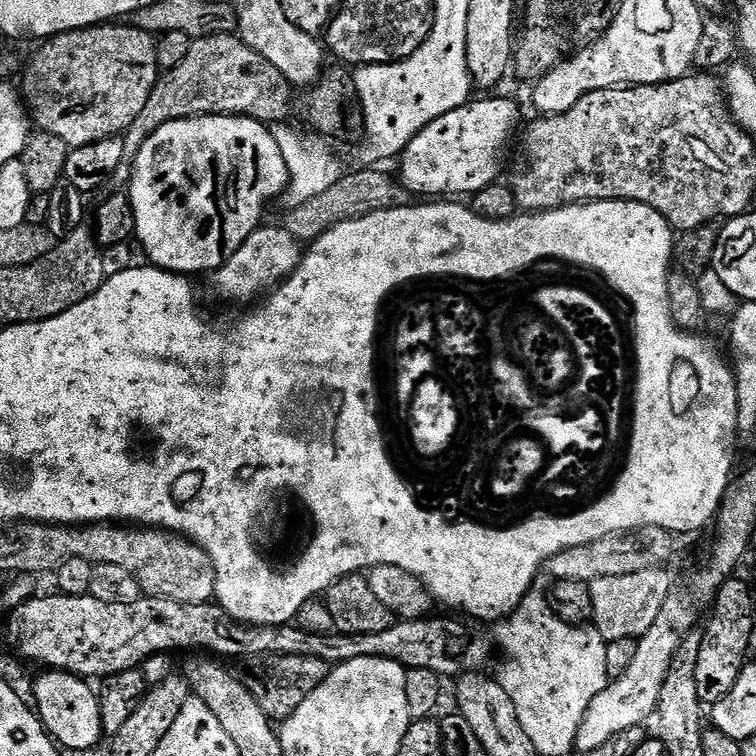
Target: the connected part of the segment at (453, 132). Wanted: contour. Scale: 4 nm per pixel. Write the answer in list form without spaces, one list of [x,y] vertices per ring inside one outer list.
[[[508,98],[475,100],[436,118],[401,152],[400,180],[410,192],[426,194],[428,198],[440,198],[442,194],[473,196],[501,177],[502,160],[518,124],[520,110]]]

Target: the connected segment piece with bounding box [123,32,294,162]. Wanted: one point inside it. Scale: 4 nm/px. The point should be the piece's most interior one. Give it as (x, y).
(220, 76)

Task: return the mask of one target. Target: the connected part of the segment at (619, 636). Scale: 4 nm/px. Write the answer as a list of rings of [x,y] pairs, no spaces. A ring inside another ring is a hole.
[[[667,567],[638,570],[637,573],[618,574],[614,577],[598,578],[588,585],[590,598],[594,598],[594,626],[606,641],[636,640],[654,626],[662,605],[672,593],[674,581]]]

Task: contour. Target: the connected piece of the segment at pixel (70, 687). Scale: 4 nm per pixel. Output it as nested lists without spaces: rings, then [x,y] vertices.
[[[44,670],[41,671],[41,676],[36,680],[36,704],[34,700],[34,708],[38,713],[40,721],[44,723],[44,730],[48,733],[49,736],[52,737],[53,740],[56,741],[57,745],[61,749],[67,750],[69,748],[72,752],[88,752],[92,747],[95,746],[96,743],[99,742],[100,736],[103,737],[105,735],[104,727],[102,726],[102,718],[100,717],[100,698],[95,687],[91,688],[89,681],[82,676],[75,676],[74,674],[70,674],[69,672],[57,672],[55,670]]]

